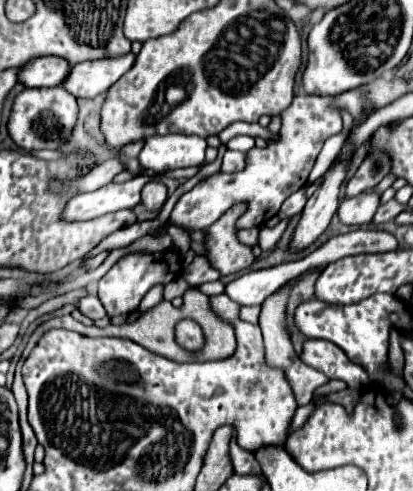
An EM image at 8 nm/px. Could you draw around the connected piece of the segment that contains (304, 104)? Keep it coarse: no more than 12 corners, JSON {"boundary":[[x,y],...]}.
{"boundary":[[298,90],[280,142],[244,170],[184,194],[170,224],[206,230],[246,204],[238,228],[278,214],[304,188],[326,138],[334,98]]}

